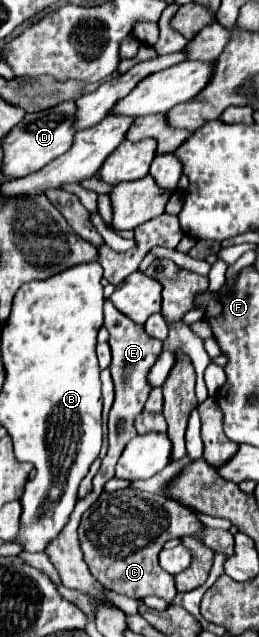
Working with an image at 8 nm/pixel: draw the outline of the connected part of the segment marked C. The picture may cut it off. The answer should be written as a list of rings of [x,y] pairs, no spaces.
[[[133,487],[103,493],[85,513],[79,525],[79,541],[85,563],[93,577],[101,581],[107,589],[123,593],[131,599],[143,599],[147,595],[157,595],[165,599],[169,605],[177,595],[175,579],[161,571],[157,563],[157,553],[169,539],[181,539],[183,535],[201,533],[201,541],[209,541],[213,551],[221,551],[231,555],[233,551],[233,535],[229,531],[217,531],[209,527],[201,527],[199,519],[181,503],[137,491]]]

